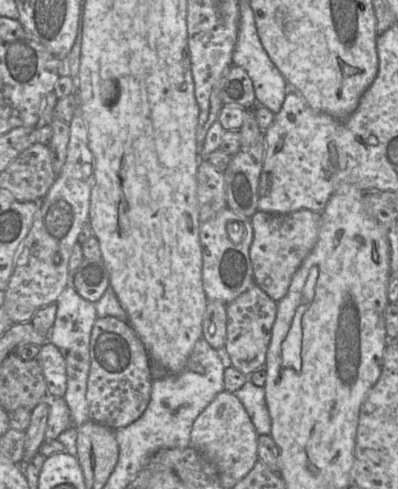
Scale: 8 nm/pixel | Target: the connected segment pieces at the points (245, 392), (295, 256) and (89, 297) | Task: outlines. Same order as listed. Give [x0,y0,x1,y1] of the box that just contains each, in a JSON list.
[[234,377,271,435],[250,209,321,302],[70,258,109,303]]

